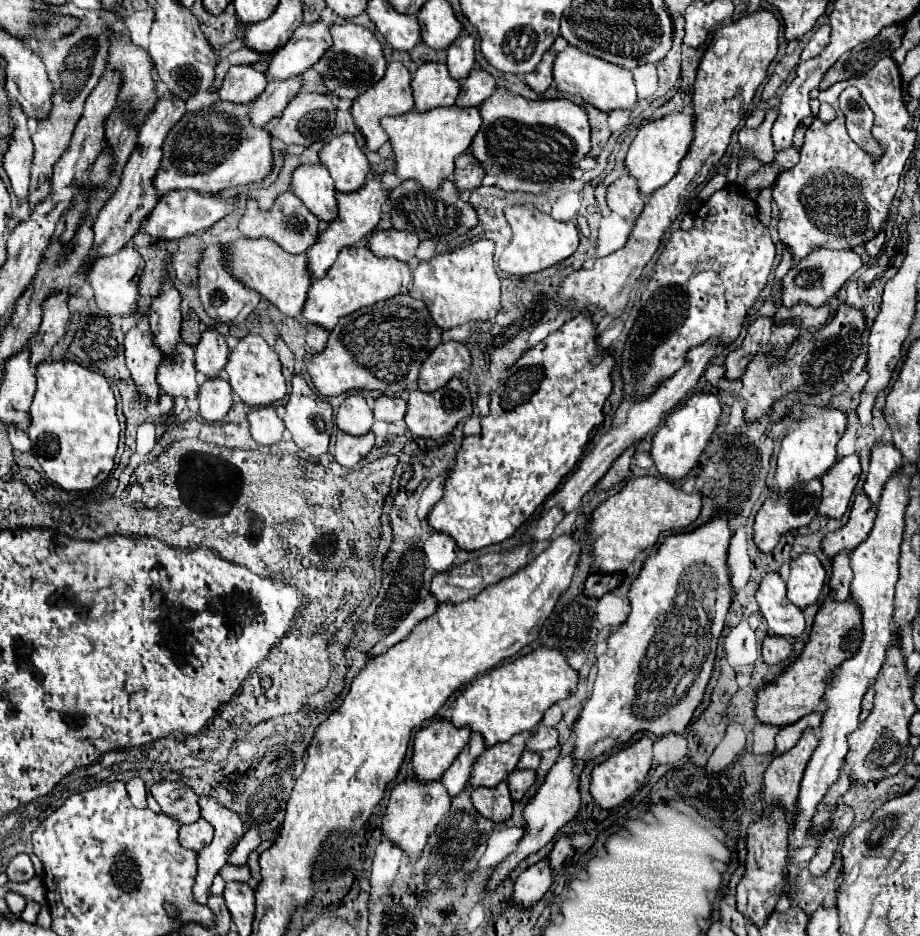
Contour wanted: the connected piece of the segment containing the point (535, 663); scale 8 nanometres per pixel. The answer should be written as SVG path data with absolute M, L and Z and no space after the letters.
M541 648L507 664L501 664L485 676L475 678L457 698L451 712L451 724L455 728L467 726L471 732L479 732L485 738L485 746L491 748L497 742L505 742L519 732L535 730L543 720L545 710L555 702L571 696L575 690L577 672L565 662L563 654Z

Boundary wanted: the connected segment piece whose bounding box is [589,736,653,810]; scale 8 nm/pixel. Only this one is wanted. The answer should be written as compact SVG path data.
M643 736L639 738L637 742L625 746L623 750L611 754L605 762L597 764L591 772L591 796L595 798L595 802L601 806L601 808L615 808L619 806L625 798L629 798L645 780L647 772L651 770L651 764L653 764L653 752L651 752L651 746L653 746L653 740L649 736Z

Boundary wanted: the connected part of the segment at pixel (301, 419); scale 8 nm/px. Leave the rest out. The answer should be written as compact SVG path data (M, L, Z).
M293 376L293 382L291 382L291 396L289 396L289 402L285 406L285 426L287 430L291 432L293 436L293 442L305 450L309 456L313 458L319 458L321 454L327 452L329 448L329 438L331 438L331 432L333 432L333 408L331 404L317 396L317 392L313 392L307 382L303 380L303 376Z

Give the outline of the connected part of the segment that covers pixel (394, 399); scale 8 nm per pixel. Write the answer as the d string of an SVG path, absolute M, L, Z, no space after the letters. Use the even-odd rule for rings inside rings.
M379 396L375 400L375 420L385 420L385 422L397 422L405 416L407 412L407 402L401 396Z

